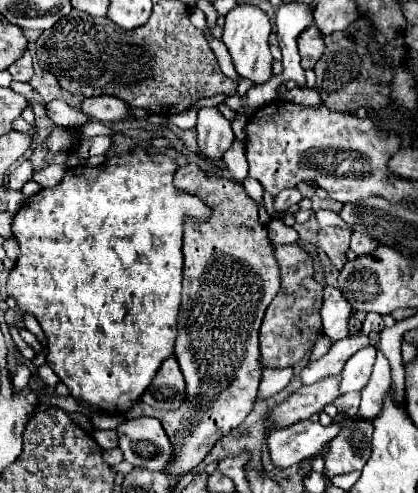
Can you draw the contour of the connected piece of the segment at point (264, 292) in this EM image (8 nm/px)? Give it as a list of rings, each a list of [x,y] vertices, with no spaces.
[[[195,164],[179,168],[173,176],[173,184],[181,192],[201,198],[211,208],[211,218],[187,218],[183,222],[185,270],[175,358],[179,360],[187,380],[187,400],[183,408],[173,412],[151,410],[151,416],[157,418],[163,424],[167,436],[171,436],[175,452],[179,452],[179,456],[175,456],[177,462],[167,468],[167,474],[185,474],[209,454],[219,438],[237,428],[255,404],[257,388],[261,382],[257,336],[263,314],[279,292],[279,266],[271,254],[271,242],[267,242],[267,228],[259,222],[259,204],[245,194],[241,184],[229,178],[219,178],[215,174],[205,174]]]

